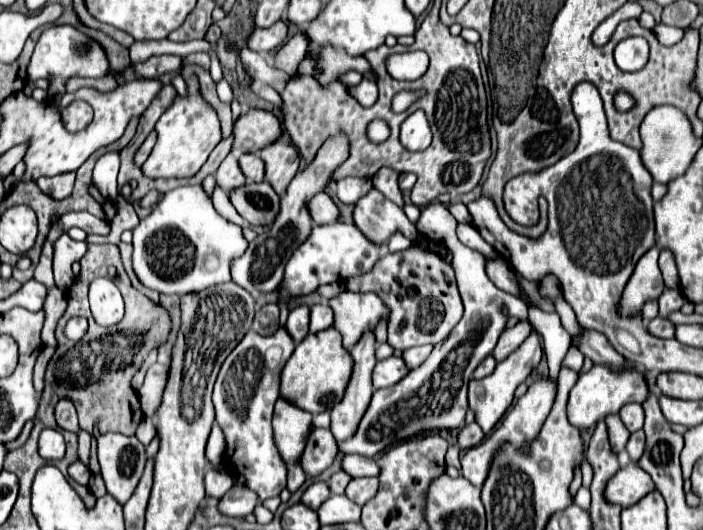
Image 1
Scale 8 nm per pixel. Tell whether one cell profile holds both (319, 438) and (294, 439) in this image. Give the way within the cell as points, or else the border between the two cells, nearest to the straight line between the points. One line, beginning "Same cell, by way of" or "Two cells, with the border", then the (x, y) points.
Two cells, with the border (306, 477), (305, 471), (300, 465), (300, 459), (305, 451), (306, 441), (312, 427)

